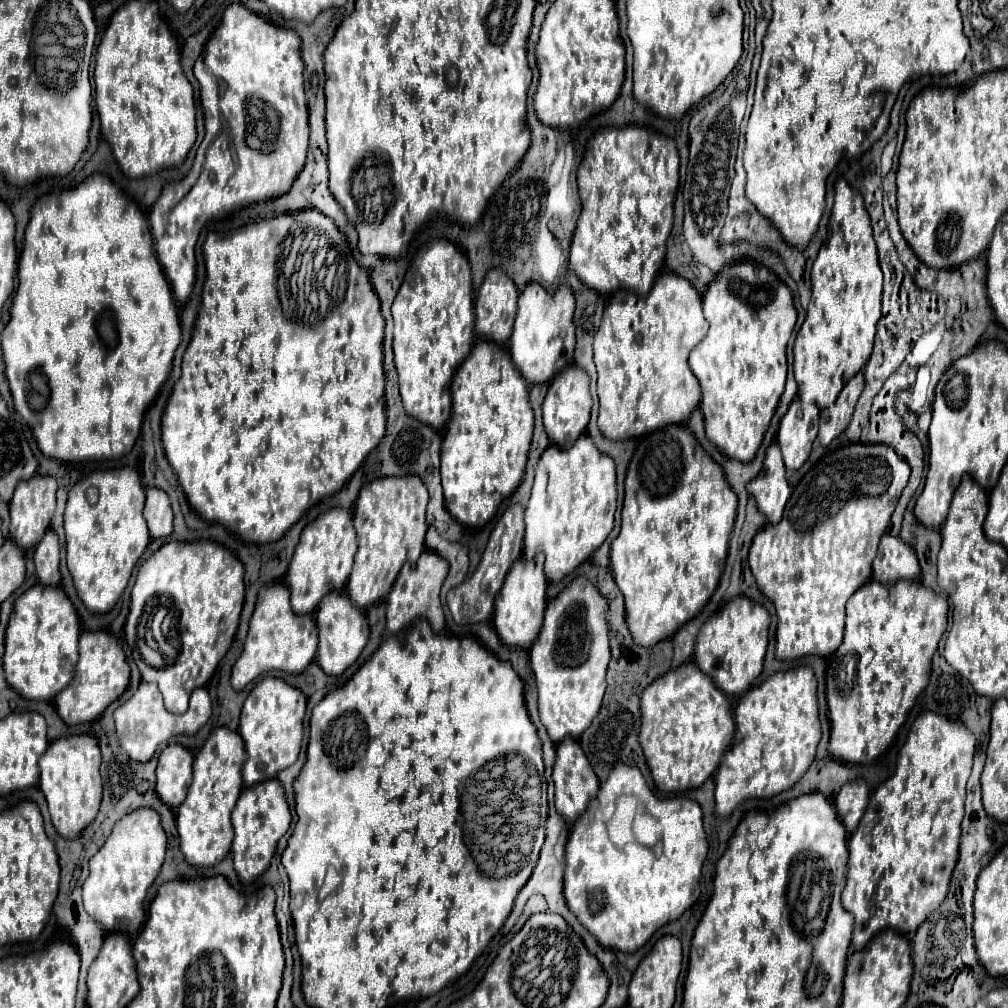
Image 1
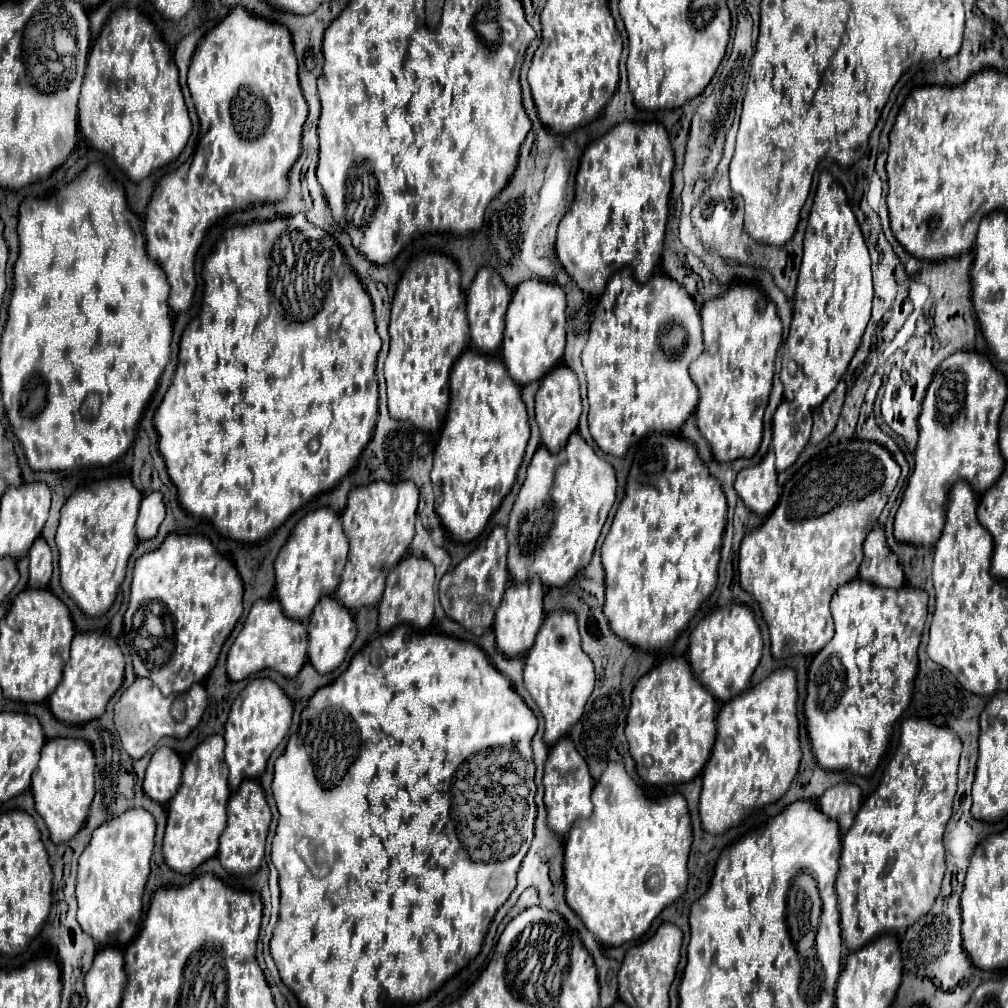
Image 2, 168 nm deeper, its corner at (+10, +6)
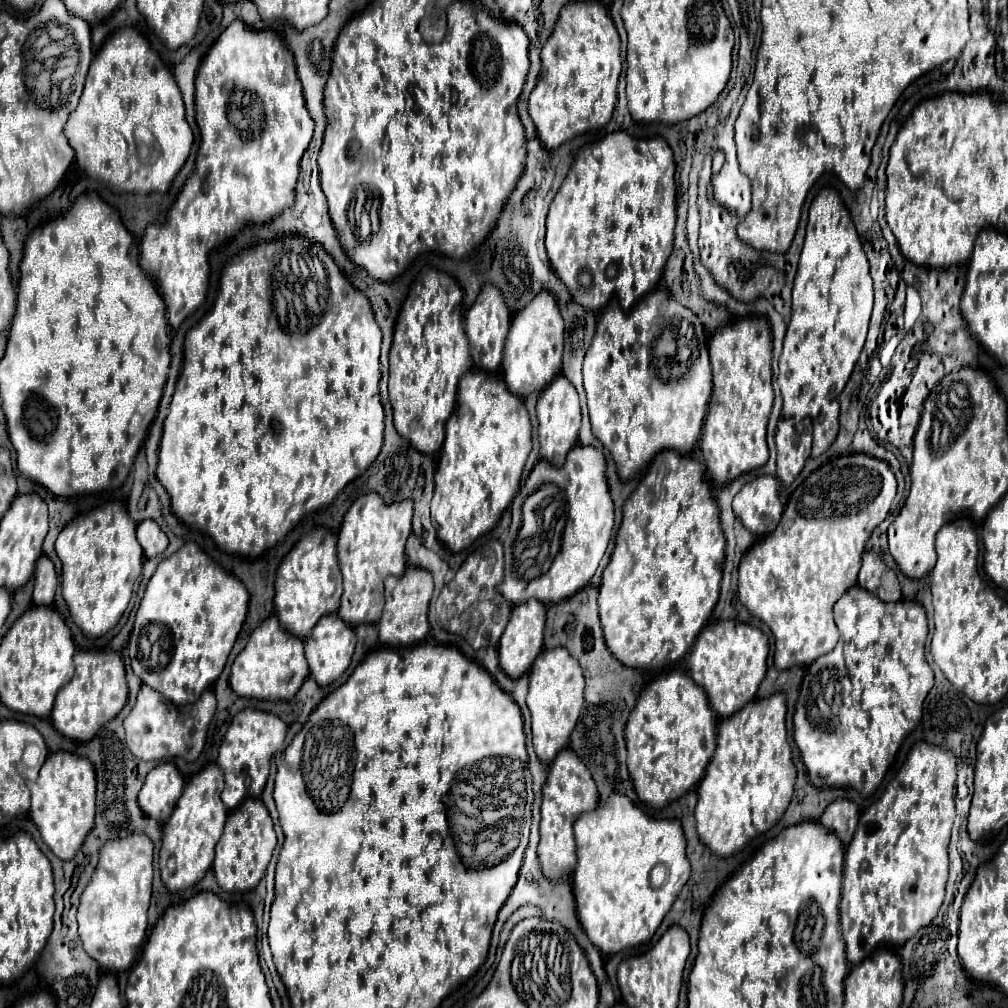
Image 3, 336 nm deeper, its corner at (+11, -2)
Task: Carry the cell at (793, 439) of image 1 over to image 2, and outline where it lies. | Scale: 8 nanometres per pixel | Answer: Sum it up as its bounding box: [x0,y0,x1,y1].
[773,402,811,472]

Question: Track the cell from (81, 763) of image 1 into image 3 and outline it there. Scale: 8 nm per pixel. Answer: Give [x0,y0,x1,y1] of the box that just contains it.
[30,752,96,860]

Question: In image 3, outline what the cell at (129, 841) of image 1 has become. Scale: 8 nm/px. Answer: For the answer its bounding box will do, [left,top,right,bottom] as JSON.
[78,832,152,972]

